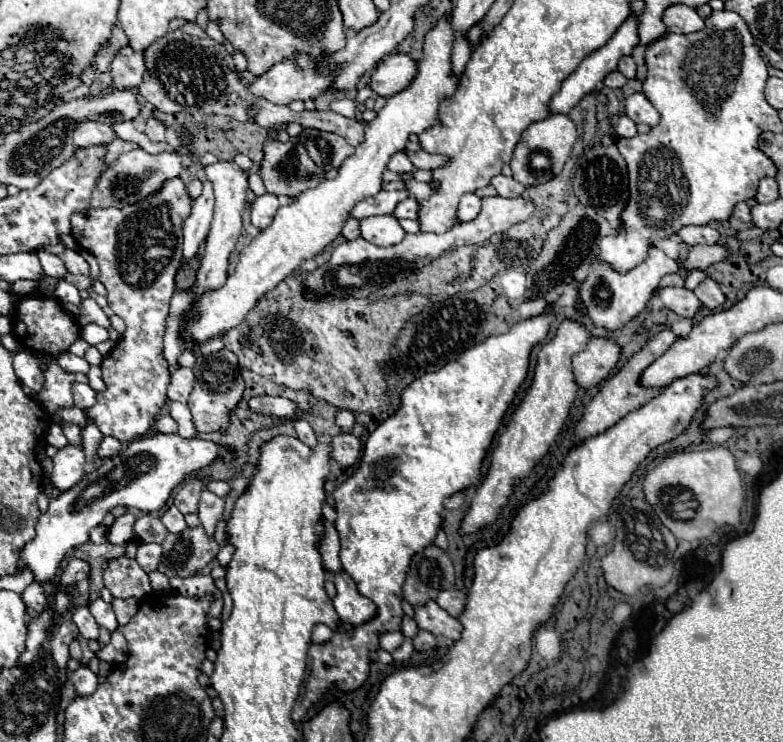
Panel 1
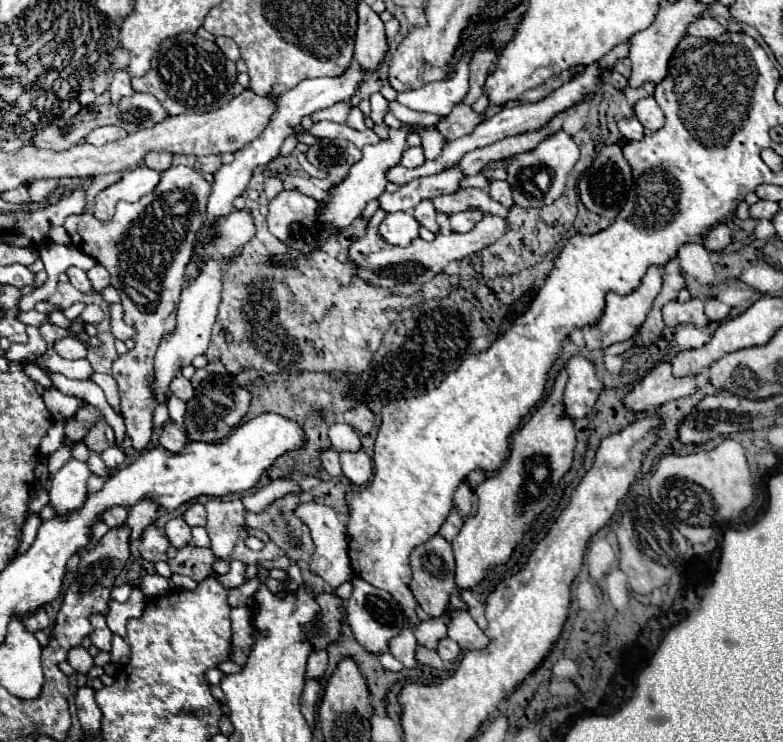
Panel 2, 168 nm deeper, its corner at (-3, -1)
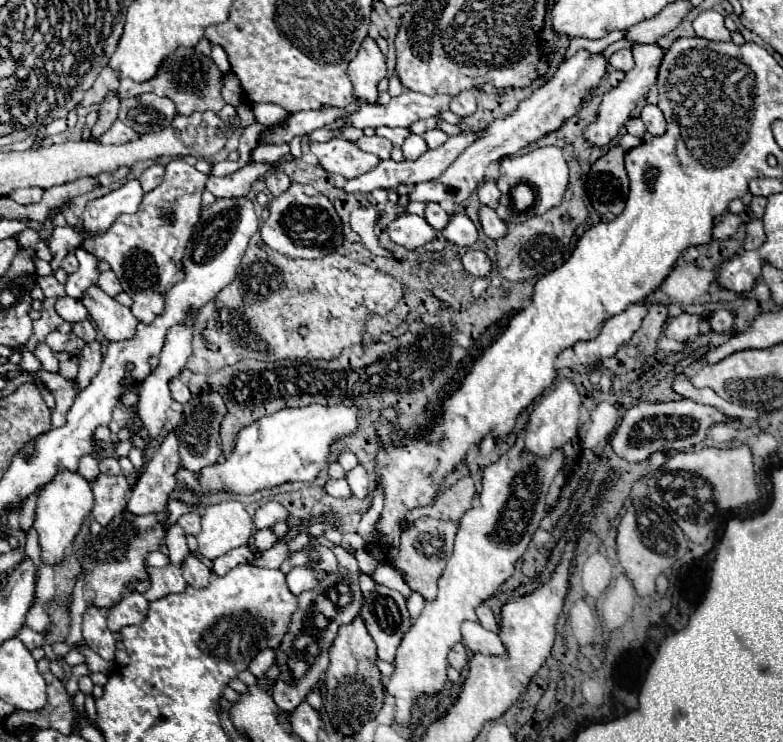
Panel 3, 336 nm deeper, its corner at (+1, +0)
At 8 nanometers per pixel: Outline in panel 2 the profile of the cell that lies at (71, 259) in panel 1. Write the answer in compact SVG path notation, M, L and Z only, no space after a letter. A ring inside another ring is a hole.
M96 265L96 267L92 267L86 273L88 273L88 279L92 281L92 287L96 291L102 291L102 289L106 289L110 285L110 275L108 275L108 271L102 265Z

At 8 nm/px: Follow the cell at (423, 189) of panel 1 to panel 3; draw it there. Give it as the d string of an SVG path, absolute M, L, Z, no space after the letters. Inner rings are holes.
M480 206L478 210L478 218L480 218L480 224L486 232L488 238L496 240L496 238L502 238L504 236L504 230L506 230L506 222L488 206Z

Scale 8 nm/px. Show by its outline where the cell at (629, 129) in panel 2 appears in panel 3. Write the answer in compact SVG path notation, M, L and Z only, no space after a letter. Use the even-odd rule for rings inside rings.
M630 118L624 128L626 128L628 134L638 136L638 138L642 138L646 134L646 126L644 126L644 122L640 122L640 118Z

